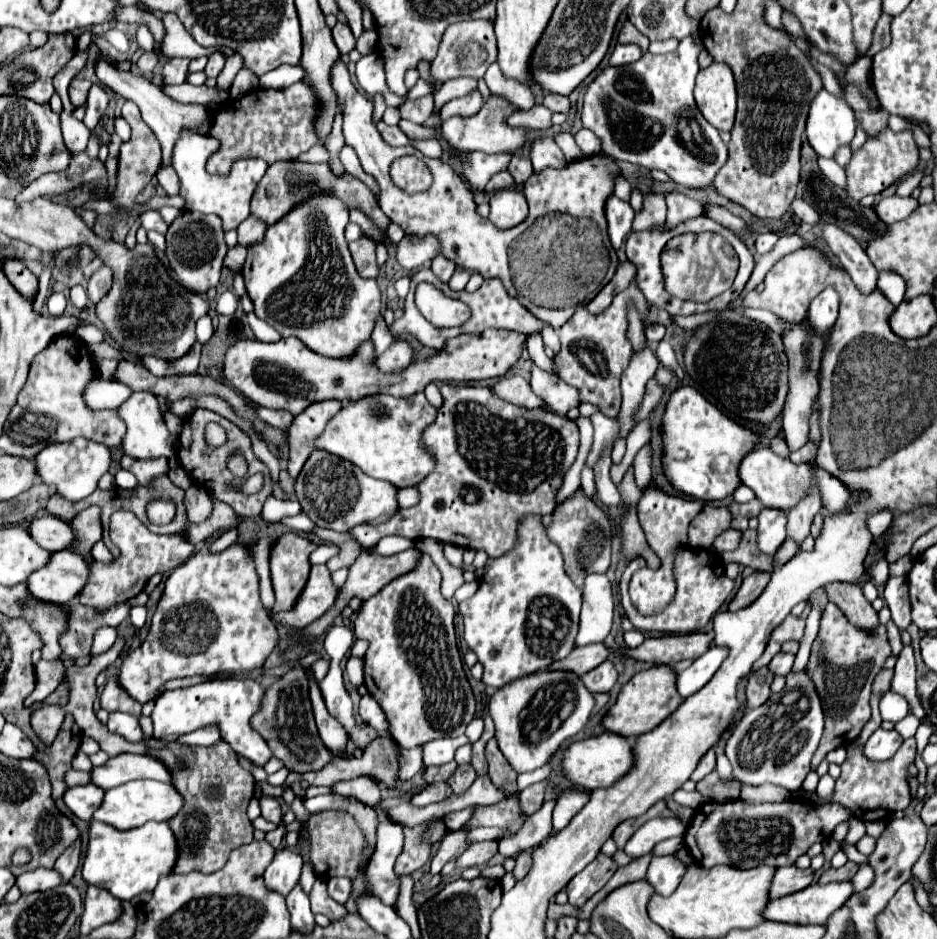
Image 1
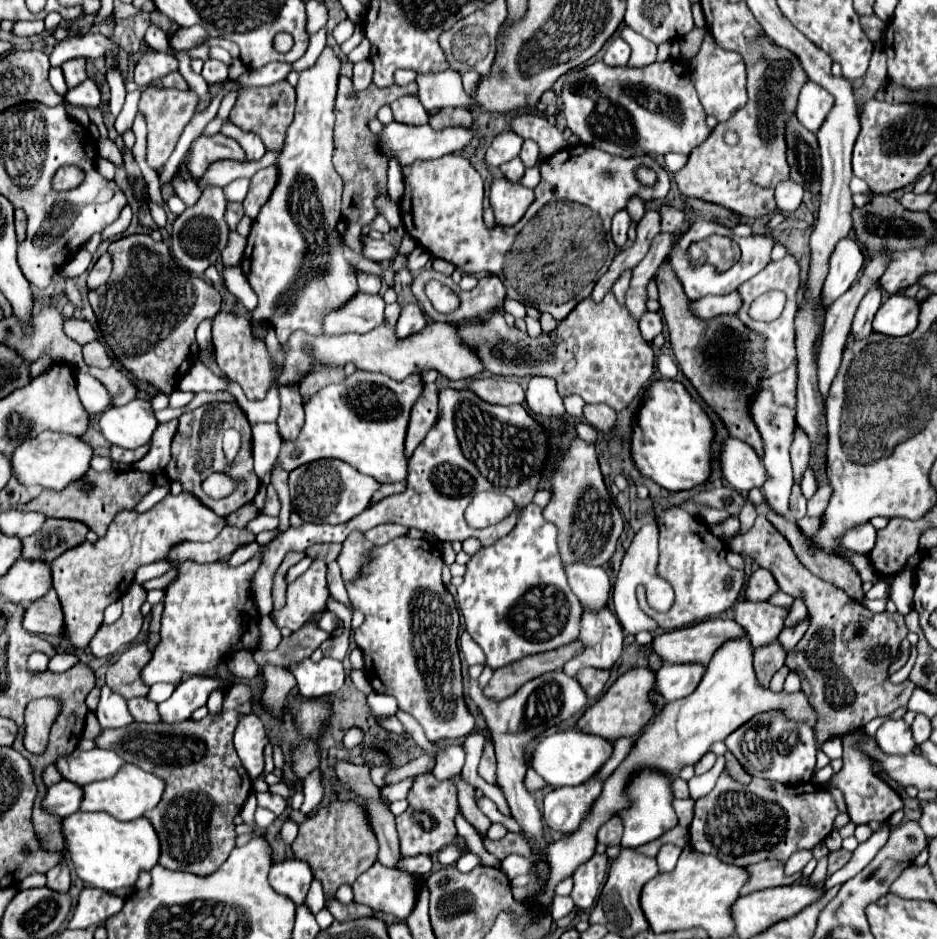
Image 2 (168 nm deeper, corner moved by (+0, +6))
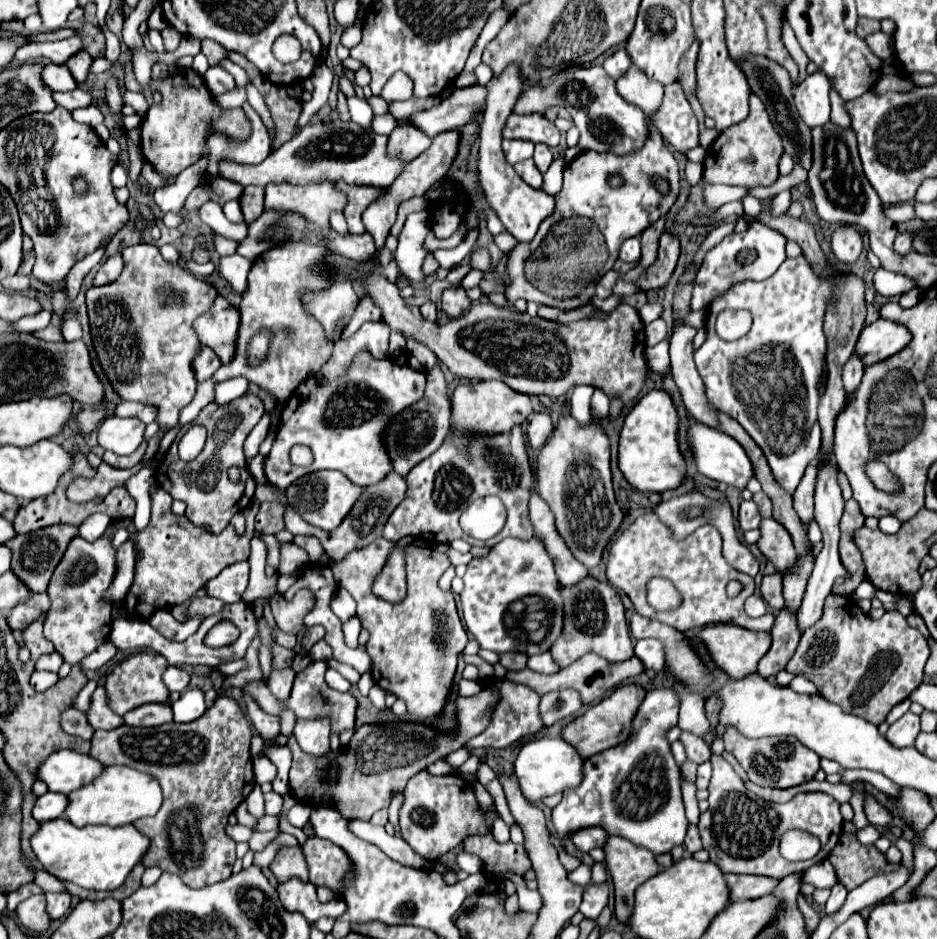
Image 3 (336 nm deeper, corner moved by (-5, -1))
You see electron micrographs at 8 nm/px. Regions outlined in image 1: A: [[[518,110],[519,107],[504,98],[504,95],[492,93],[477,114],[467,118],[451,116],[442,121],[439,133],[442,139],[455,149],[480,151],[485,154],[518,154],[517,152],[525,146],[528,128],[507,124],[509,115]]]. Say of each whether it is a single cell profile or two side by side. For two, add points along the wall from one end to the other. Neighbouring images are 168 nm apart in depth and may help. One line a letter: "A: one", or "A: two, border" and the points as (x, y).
A: one

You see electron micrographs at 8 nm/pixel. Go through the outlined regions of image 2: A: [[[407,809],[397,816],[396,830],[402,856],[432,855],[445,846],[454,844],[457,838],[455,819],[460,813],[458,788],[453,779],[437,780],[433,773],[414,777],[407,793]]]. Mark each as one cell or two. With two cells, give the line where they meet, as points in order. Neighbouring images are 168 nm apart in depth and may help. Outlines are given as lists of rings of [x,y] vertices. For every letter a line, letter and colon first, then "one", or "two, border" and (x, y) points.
A: one

